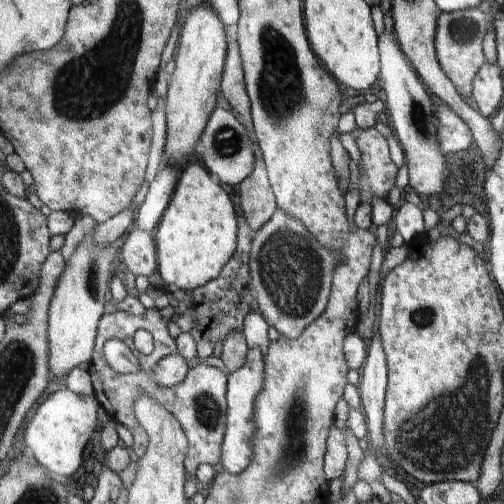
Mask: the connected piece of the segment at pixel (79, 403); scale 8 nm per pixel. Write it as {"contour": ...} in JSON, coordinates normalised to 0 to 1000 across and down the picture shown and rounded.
{"contour":[[[135,770],[103,778],[52,837],[48,883],[63,893],[77,925],[95,938],[137,946],[167,921],[173,905],[173,881],[190,869],[190,835],[200,804],[187,784],[159,784]]]}

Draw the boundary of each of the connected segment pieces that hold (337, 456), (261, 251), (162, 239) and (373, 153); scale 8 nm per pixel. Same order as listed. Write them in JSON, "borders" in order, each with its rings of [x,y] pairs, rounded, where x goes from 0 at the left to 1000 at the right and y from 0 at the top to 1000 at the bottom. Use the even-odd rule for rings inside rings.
{"borders":[[[[661,843],[649,867],[649,889],[641,911],[641,937],[651,954],[685,942],[688,907],[683,861]]],[[[558,415],[502,468],[492,524],[496,575],[516,605],[512,619],[556,665],[593,671],[645,619],[663,536],[685,506],[627,476],[599,440]]],[[[377,325],[361,335],[341,395],[304,462],[317,548],[341,573],[361,573],[371,581],[427,556],[468,502],[472,456],[466,409],[446,369],[425,365],[419,345],[403,329]]],[[[740,252],[728,258],[702,254],[694,270],[714,298],[710,323],[714,399],[718,403],[738,403],[744,395],[768,399],[772,379],[784,371],[792,339],[776,317],[768,278]]]]}

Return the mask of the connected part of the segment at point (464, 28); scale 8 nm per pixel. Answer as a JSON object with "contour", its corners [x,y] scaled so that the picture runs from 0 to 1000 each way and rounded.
{"contour":[[[937,16],[877,26],[869,32],[863,69],[867,119],[877,141],[901,167],[905,181],[915,192],[935,194],[940,155],[964,123],[958,107],[958,81],[976,28],[978,24],[960,28],[948,16]]]}

